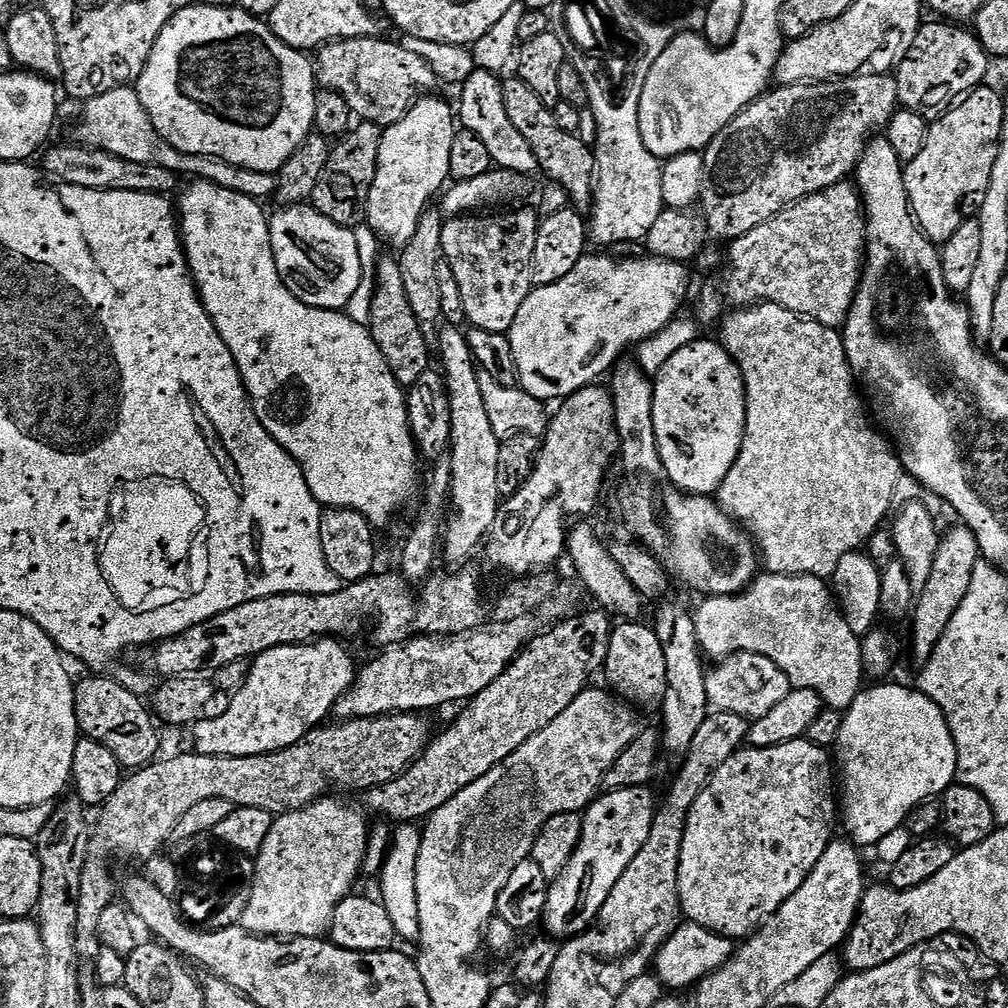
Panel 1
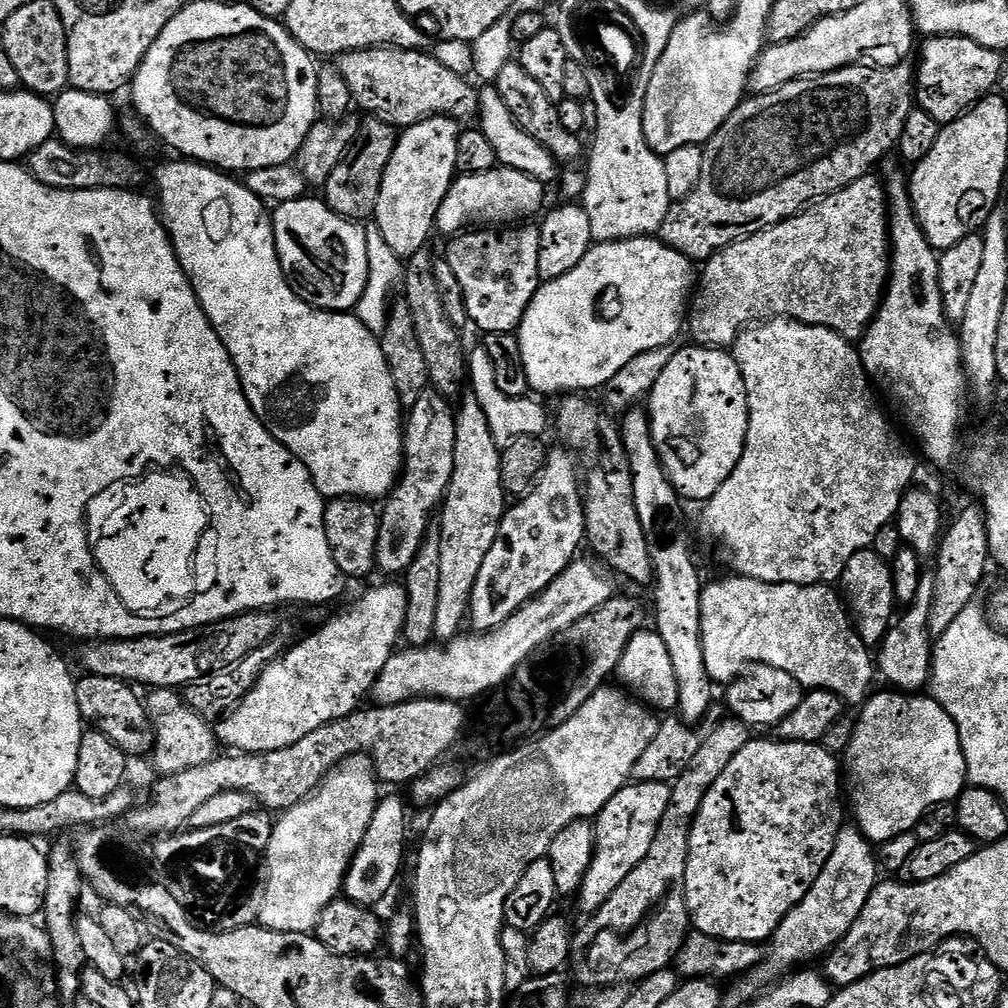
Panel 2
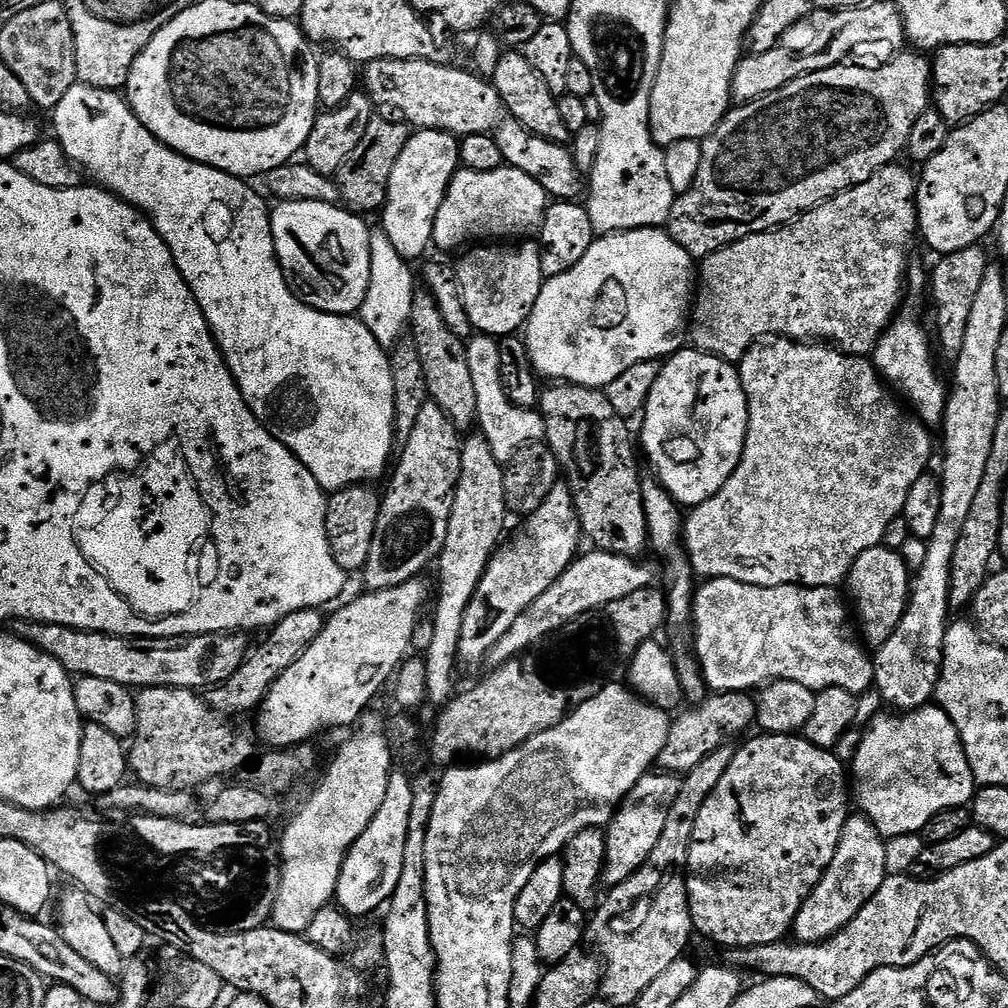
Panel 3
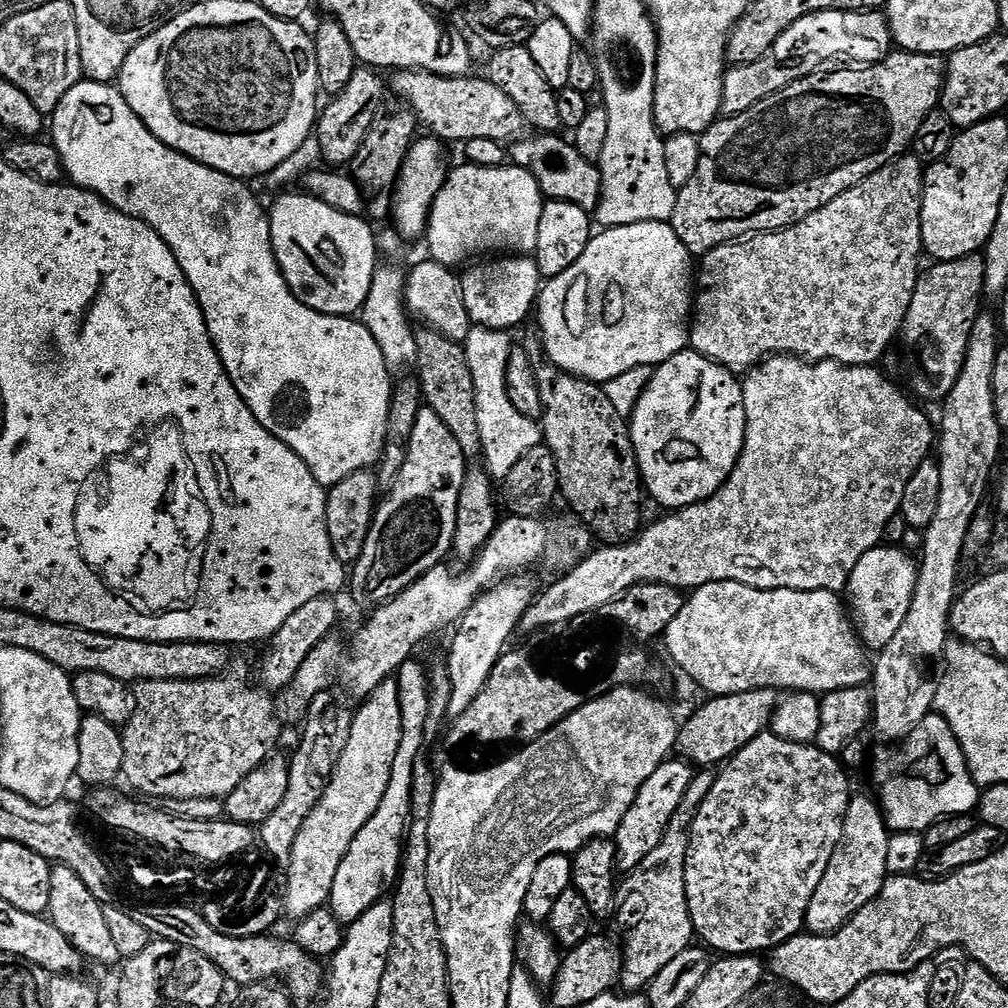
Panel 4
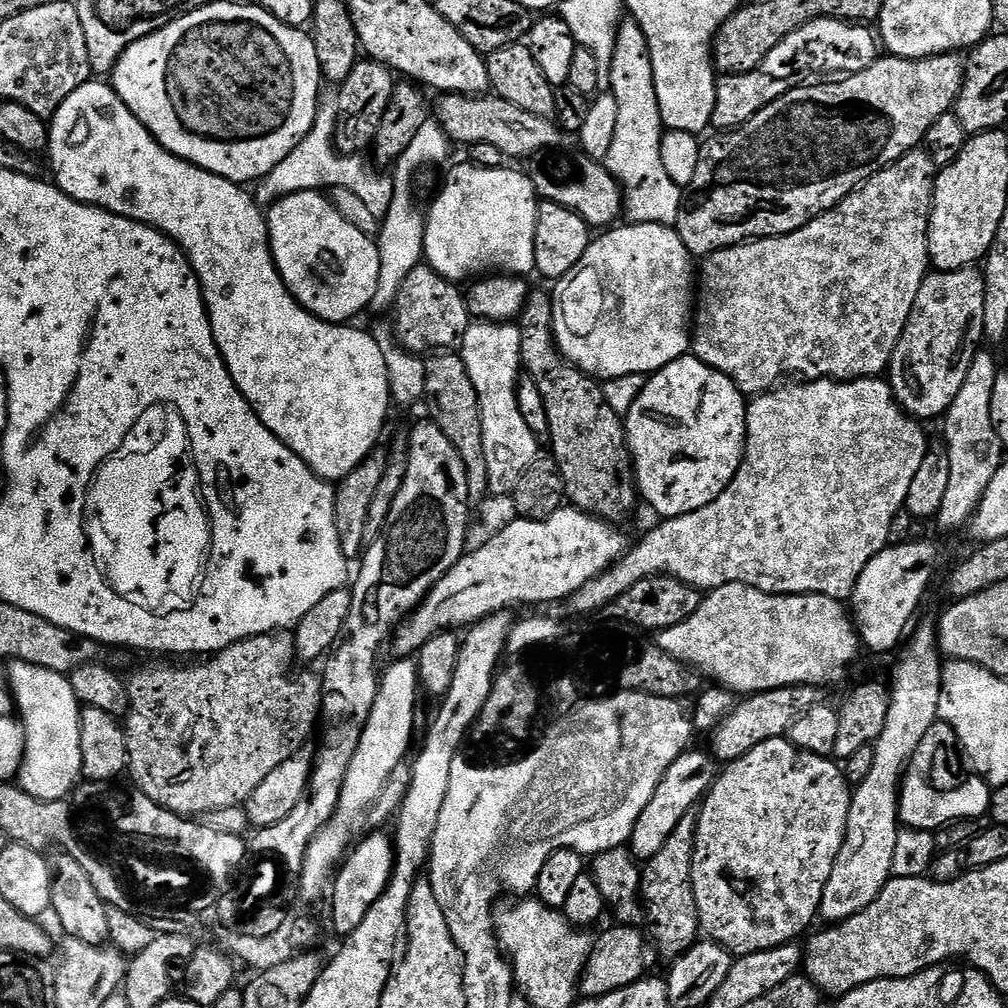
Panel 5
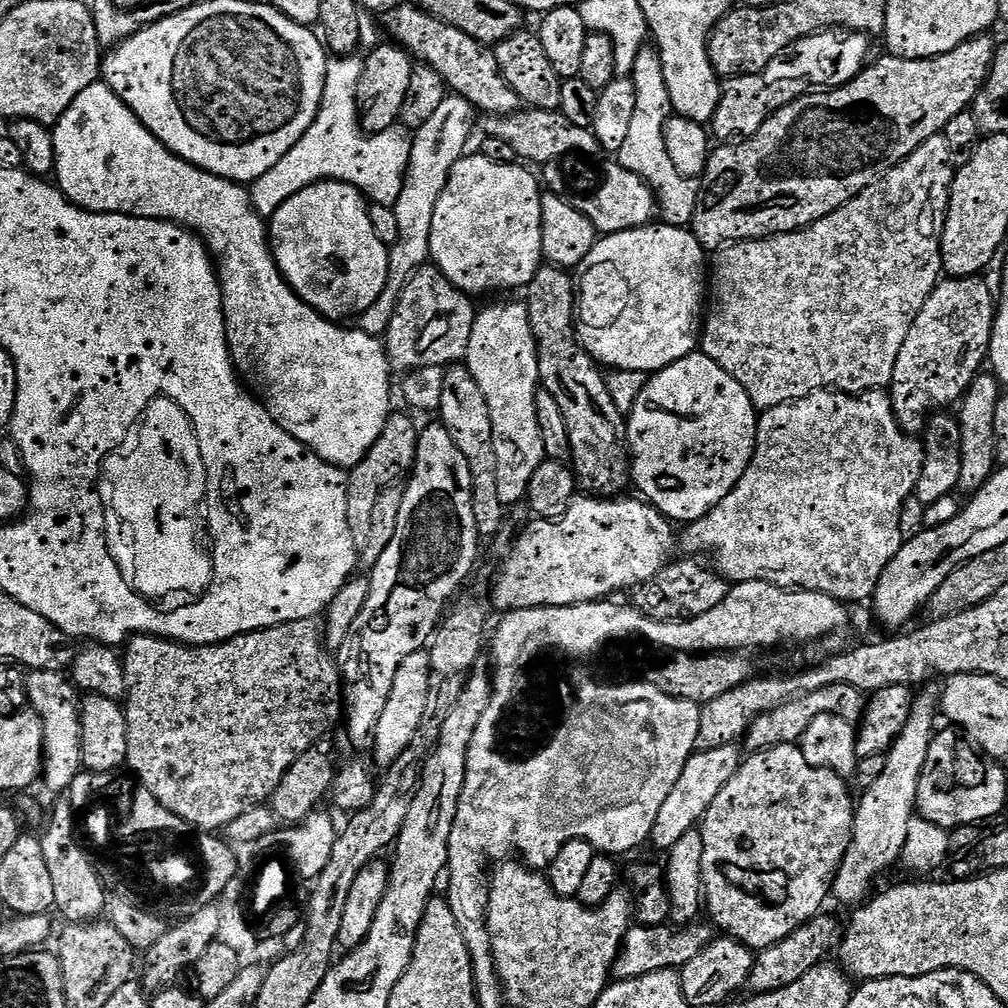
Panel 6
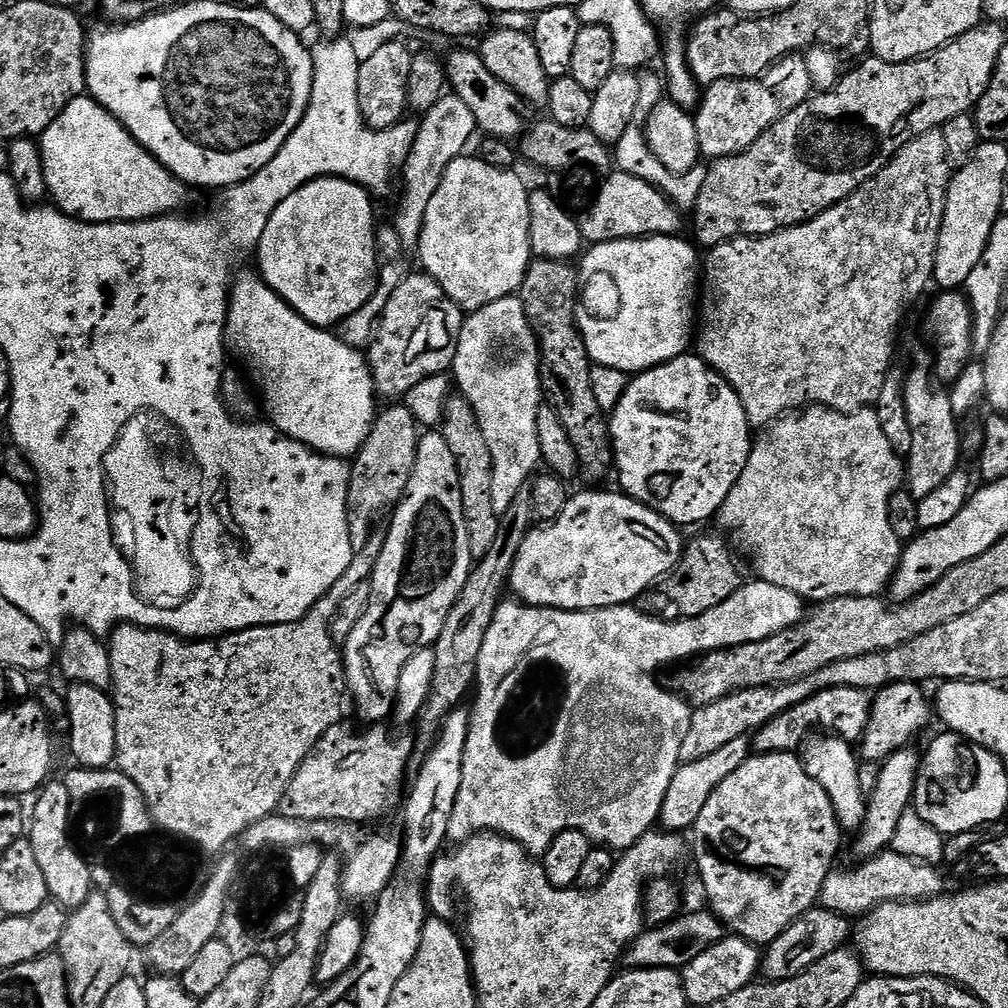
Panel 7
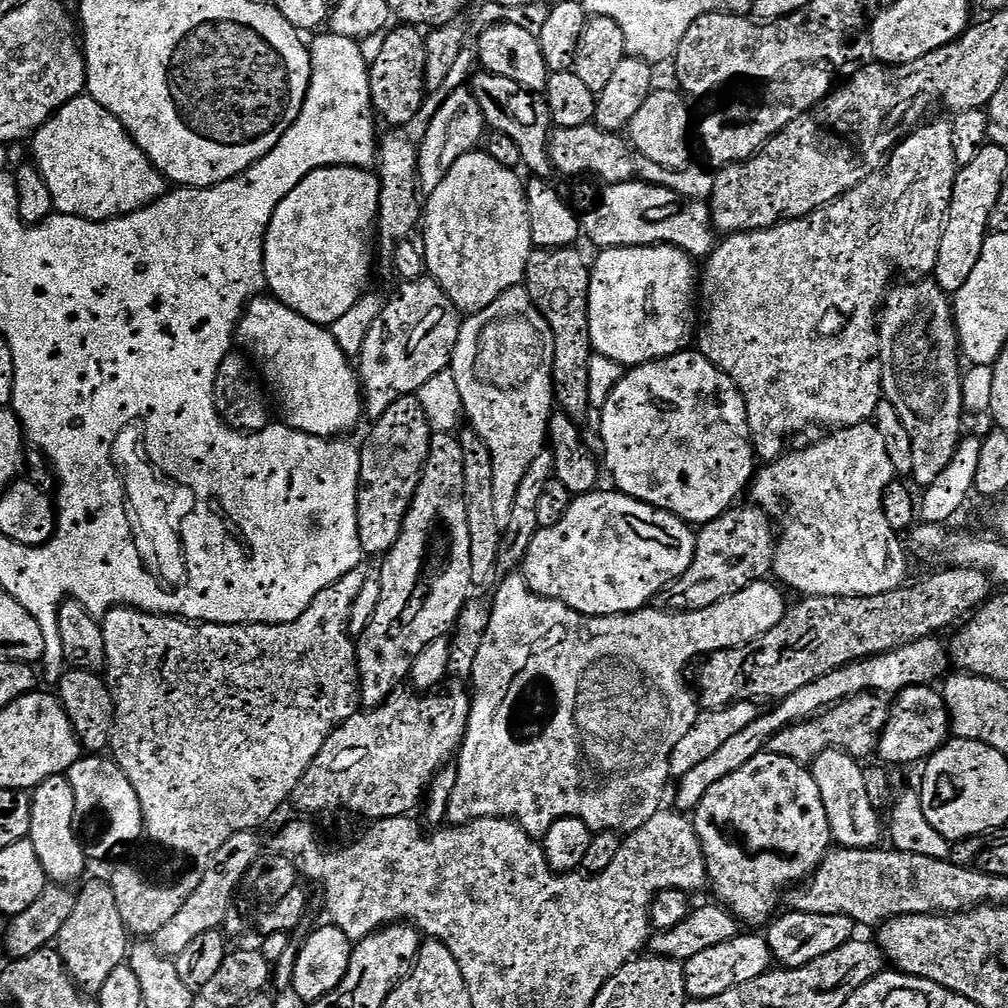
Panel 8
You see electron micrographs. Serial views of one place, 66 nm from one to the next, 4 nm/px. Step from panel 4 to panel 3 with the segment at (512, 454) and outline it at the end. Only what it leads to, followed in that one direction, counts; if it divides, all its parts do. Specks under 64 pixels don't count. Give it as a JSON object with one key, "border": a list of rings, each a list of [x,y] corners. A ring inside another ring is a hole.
{"border":[[[476,334],[467,341],[468,357],[470,358],[470,374],[474,377],[474,394],[478,394],[478,428],[490,444],[494,458],[500,465],[511,464],[515,456],[527,444],[535,444],[544,440],[544,418],[539,411],[531,408],[520,408],[510,402],[506,390],[502,386],[500,377],[500,363],[498,350],[500,349],[497,337]]]}

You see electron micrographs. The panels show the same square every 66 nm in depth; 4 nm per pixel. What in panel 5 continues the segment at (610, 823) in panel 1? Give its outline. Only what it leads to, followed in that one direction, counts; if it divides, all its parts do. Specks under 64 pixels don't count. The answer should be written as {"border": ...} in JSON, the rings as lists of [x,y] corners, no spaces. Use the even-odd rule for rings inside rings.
{"border":[[[689,750],[683,752],[678,758],[674,758],[662,782],[658,782],[658,790],[654,790],[654,798],[650,798],[646,810],[642,810],[642,818],[638,818],[632,831],[630,851],[637,861],[652,860],[654,854],[658,854],[662,846],[666,846],[666,838],[674,834],[674,826],[678,826],[678,822],[682,822],[682,818],[690,815],[693,809],[703,801],[712,785],[716,783],[717,775],[717,761],[707,751],[704,753]]]}

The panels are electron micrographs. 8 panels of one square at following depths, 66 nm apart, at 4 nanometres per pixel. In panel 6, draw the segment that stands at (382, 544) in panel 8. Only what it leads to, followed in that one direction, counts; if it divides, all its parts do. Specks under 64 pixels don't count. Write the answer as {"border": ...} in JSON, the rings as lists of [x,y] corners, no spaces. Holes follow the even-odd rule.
{"border":[[[389,415],[388,425],[382,430],[378,442],[370,446],[370,450],[348,472],[348,489],[346,490],[346,518],[357,542],[366,538],[366,530],[370,526],[370,513],[374,510],[374,502],[378,502],[378,494],[386,490],[393,482],[405,474],[411,473],[412,463],[416,461],[416,438],[418,424],[408,416]]]}

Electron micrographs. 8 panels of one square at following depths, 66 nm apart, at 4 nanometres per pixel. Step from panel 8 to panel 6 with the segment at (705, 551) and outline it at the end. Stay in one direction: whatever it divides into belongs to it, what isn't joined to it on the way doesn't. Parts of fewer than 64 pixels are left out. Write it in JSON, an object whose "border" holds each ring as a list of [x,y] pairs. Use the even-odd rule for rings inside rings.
{"border":[[[682,558],[677,564],[672,562],[665,563],[660,569],[658,575],[653,580],[647,580],[645,584],[640,584],[631,593],[631,603],[635,605],[639,611],[643,612],[649,620],[662,620],[665,622],[679,622],[681,620],[693,620],[702,614],[706,614],[706,610],[714,610],[714,606],[718,606],[718,602],[722,602],[728,593],[730,584],[724,577],[720,576],[706,563],[701,562],[696,558]]]}

